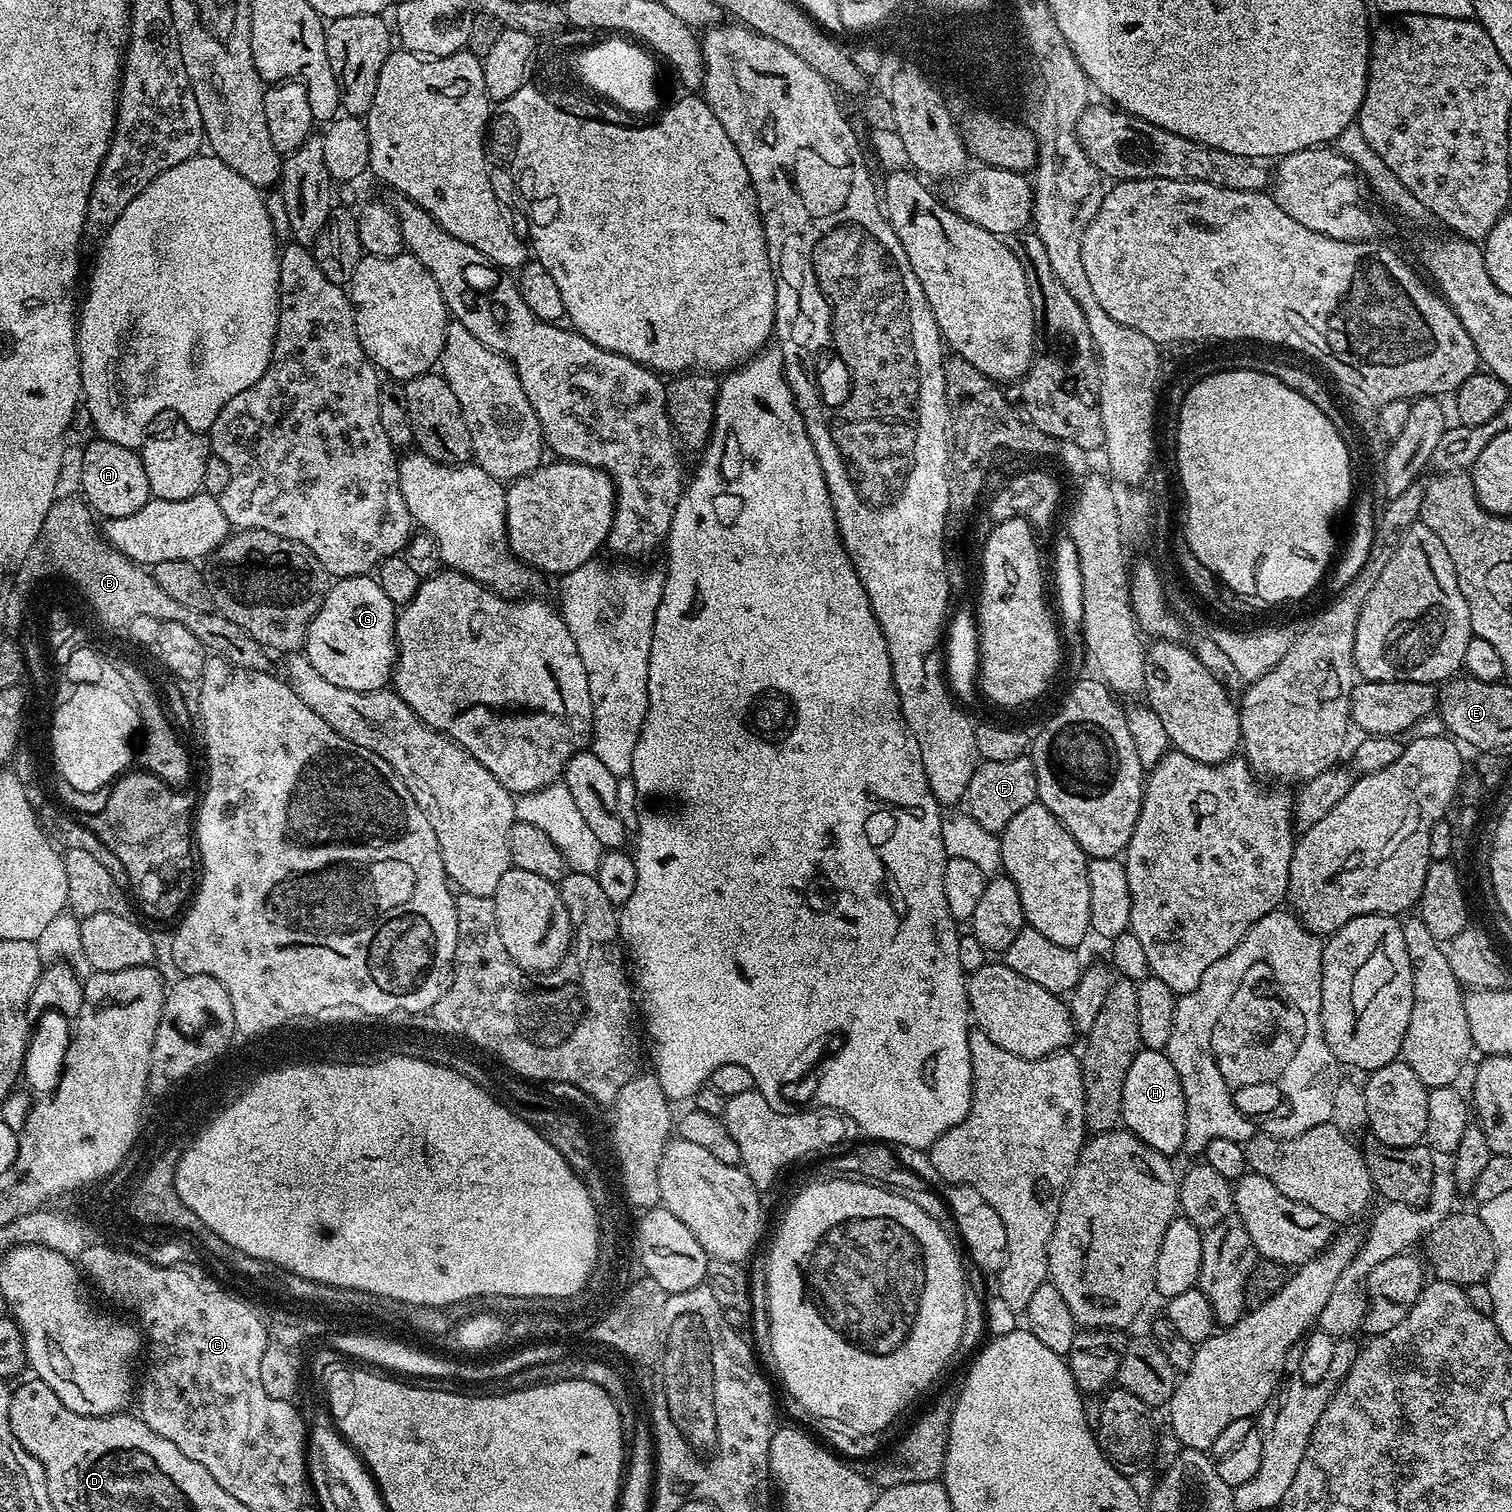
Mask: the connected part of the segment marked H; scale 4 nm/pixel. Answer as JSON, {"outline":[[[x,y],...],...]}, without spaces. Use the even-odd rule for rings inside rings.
{"outline":[[[1144,1048],[1134,1058],[1134,1062],[1130,1062],[1126,1086],[1122,1086],[1122,1124],[1127,1131],[1146,1142],[1146,1146],[1169,1158],[1175,1157],[1175,1152],[1185,1147],[1184,1091],[1178,1078],[1178,1070],[1174,1070],[1167,1051]]]}

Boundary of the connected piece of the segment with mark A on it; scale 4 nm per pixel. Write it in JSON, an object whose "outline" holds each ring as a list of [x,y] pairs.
{"outline":[[[92,438],[80,456],[80,488],[84,491],[82,496],[88,507],[97,517],[104,516],[108,520],[126,518],[142,510],[142,506],[146,506],[153,499],[139,451],[99,438]]]}

